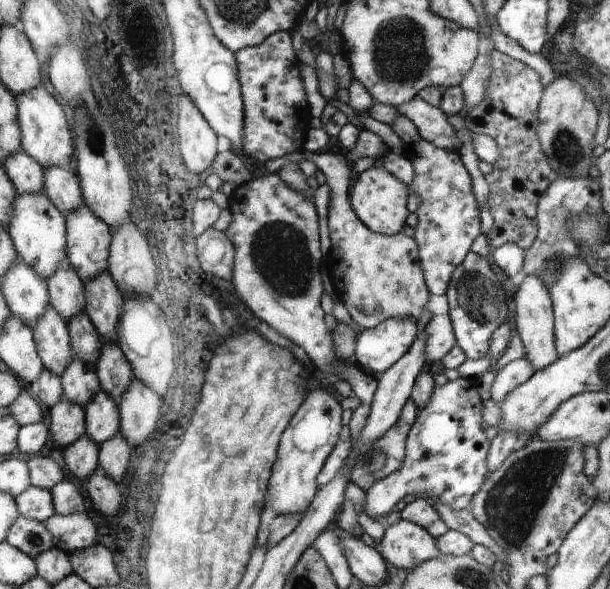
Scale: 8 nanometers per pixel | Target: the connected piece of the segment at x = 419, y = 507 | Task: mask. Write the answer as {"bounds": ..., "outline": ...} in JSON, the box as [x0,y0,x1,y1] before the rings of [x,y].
{"bounds":[400,498,449,540],"outline":[[[415,498],[413,502],[406,504],[400,513],[403,521],[424,527],[436,540],[449,530],[434,506],[423,498]]]}

